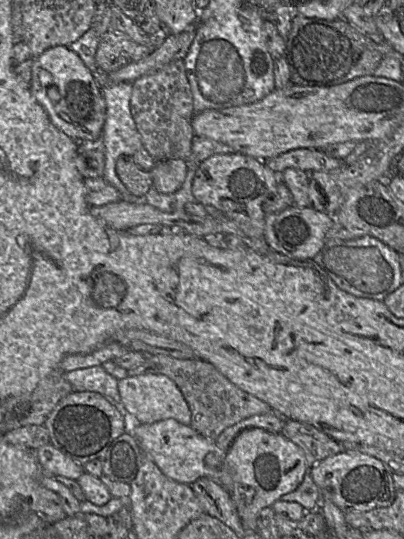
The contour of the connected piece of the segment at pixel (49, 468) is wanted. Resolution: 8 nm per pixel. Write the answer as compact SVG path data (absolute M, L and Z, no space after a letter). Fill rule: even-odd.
M51 444L40 447L35 456L45 474L73 480L78 480L84 474L84 465L75 462Z

